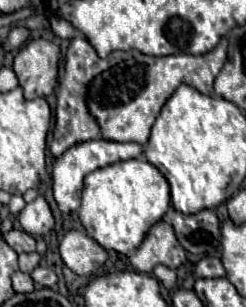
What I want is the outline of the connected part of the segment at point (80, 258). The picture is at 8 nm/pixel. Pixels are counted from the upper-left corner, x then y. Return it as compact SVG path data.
M78 230L64 234L60 242L60 256L64 264L78 276L90 276L108 260L108 252L88 234Z

